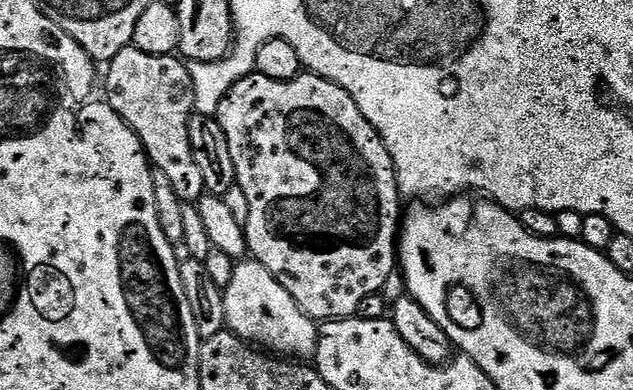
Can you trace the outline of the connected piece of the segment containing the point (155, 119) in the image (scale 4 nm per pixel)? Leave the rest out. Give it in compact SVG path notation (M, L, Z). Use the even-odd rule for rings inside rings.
M128 46L114 57L112 62L107 64L108 71L108 95L106 102L134 129L138 141L142 141L144 152L148 154L148 161L153 168L161 171L170 181L174 193L186 205L195 205L200 202L201 197L206 193L204 186L206 180L202 177L199 166L194 162L194 149L190 149L190 121L194 114L196 98L192 88L192 72L189 64L183 58L175 54L155 55L154 53L142 53L142 49Z

